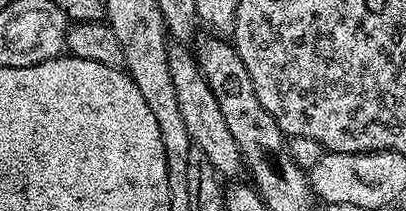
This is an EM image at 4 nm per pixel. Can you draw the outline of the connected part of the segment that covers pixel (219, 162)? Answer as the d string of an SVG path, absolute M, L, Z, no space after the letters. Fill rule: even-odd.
M185 44L170 45L167 68L171 68L171 82L175 84L179 112L182 113L183 121L187 124L187 132L191 136L193 145L200 148L207 156L207 160L211 160L218 174L229 180L236 179L240 175L237 173L243 170L239 144L235 144L235 136L231 136L230 130L227 129L227 120L223 112L219 112L219 100L215 100L215 92L211 92L190 47Z

